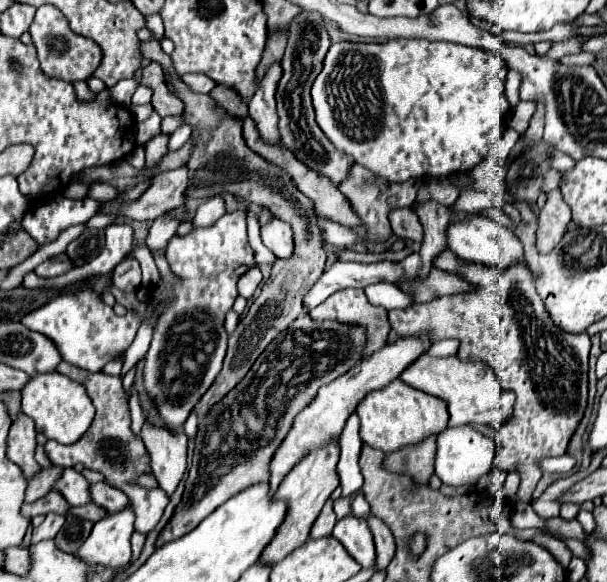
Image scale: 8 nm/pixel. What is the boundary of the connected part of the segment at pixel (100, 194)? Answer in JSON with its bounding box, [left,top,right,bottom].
[88,183,119,201]

